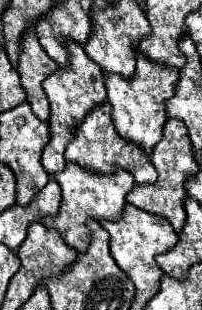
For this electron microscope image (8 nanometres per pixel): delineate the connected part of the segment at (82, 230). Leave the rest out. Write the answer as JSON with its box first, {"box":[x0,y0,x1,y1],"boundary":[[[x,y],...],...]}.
{"box":[42,162,134,254],"boundary":[[[68,162],[66,170],[58,172],[54,178],[62,188],[60,214],[56,218],[50,218],[50,222],[42,222],[42,224],[46,228],[58,230],[66,246],[74,248],[78,254],[84,254],[92,242],[92,234],[86,222],[88,220],[98,220],[98,222],[120,220],[126,206],[126,196],[134,190],[134,178],[126,170],[116,170],[116,174],[90,174],[88,170],[72,162]]]}

